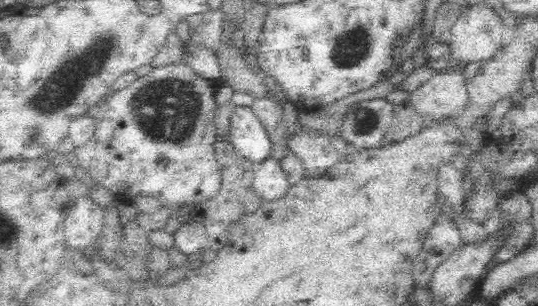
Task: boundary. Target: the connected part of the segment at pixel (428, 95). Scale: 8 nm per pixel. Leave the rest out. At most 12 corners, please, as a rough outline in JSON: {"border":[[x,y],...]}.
{"border":[[451,62],[410,91],[421,114],[458,116],[469,106],[464,64]]}

